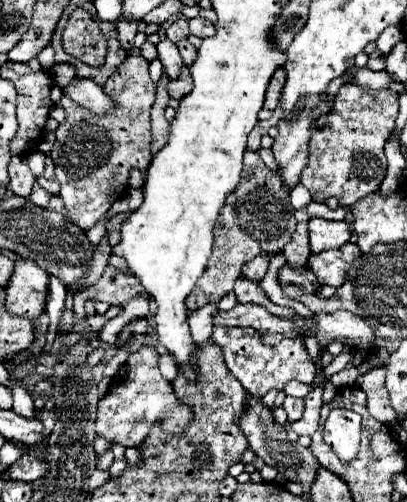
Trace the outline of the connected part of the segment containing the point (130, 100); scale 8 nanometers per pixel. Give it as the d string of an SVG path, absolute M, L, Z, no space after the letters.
M127 56L121 68L113 72L111 78L107 80L105 94L115 102L115 110L105 116L91 114L87 108L63 96L61 104L65 106L67 118L55 130L57 140L51 148L51 158L55 162L55 174L57 174L57 180L61 182L59 196L65 202L69 218L75 224L79 224L79 228L83 230L89 230L101 216L105 216L111 204L127 190L131 170L133 168L145 170L151 162L151 106L155 102L155 84L149 78L149 62L143 56Z

